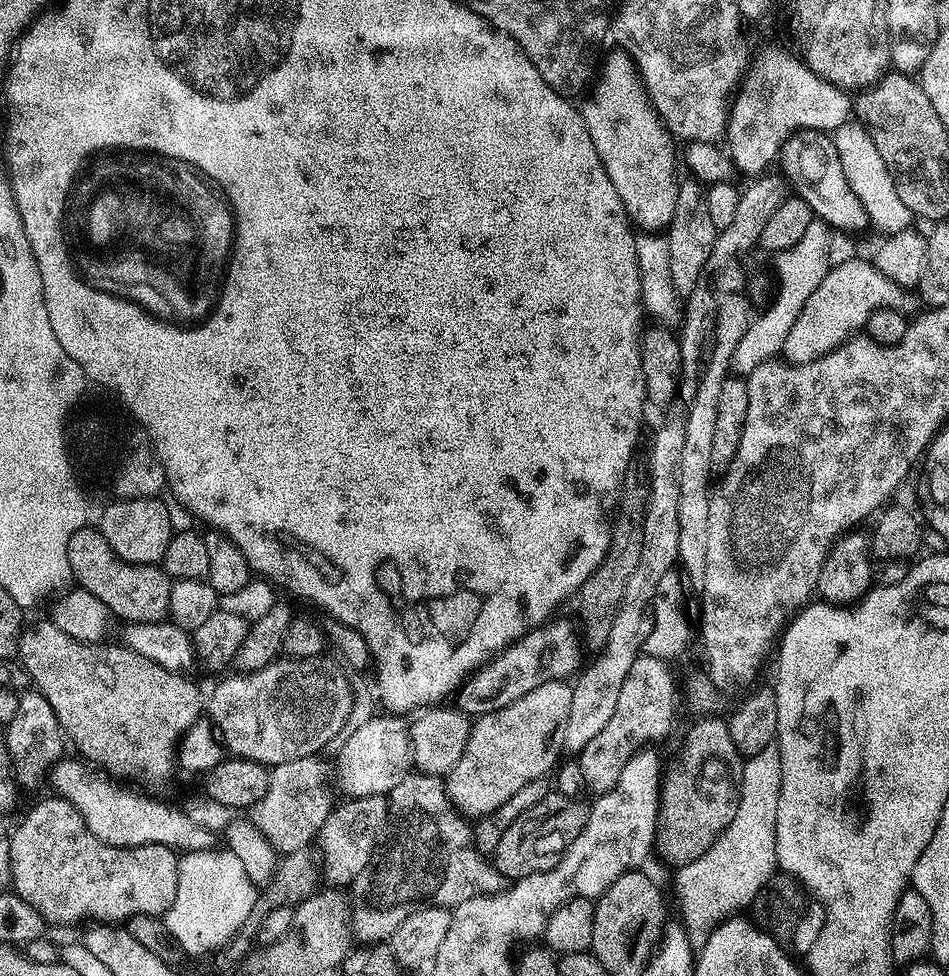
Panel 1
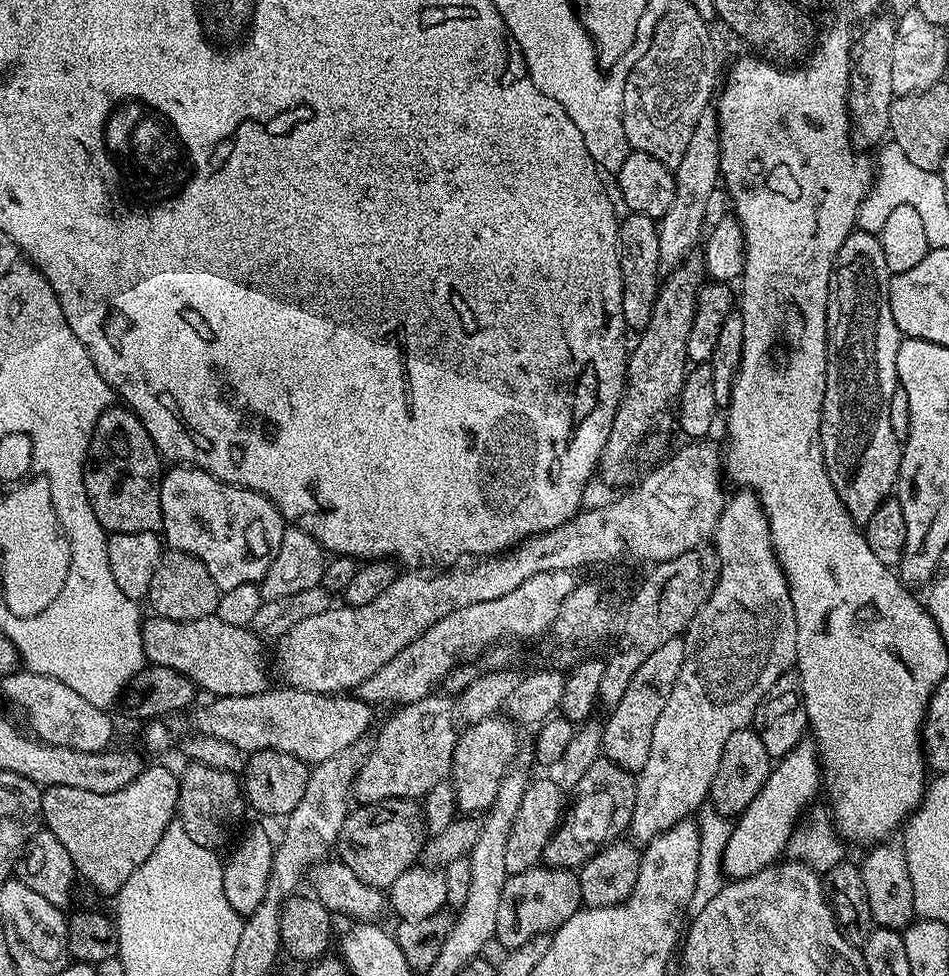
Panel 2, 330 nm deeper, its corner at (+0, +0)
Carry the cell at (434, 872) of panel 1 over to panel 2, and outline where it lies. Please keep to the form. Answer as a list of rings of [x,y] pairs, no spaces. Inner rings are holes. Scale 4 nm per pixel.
[[[497,714],[477,724],[468,724],[457,735],[450,783],[456,792],[456,807],[464,814],[484,814],[498,798],[498,786],[516,756],[517,725]]]

